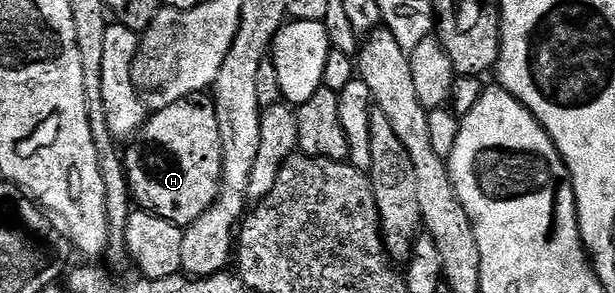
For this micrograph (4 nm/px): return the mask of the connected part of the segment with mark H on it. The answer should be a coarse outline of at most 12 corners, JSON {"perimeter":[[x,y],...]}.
{"perimeter":[[214,102],[148,114],[123,155],[142,210],[186,229],[223,180]]}

